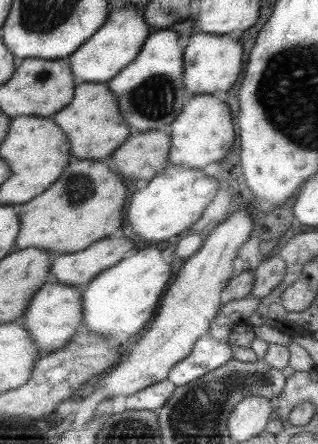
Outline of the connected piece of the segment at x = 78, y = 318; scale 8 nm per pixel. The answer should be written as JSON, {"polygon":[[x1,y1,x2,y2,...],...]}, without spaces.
{"polygon":[[51,274,32,297,30,306,26,309,23,323,33,336,39,350,54,352,56,349,62,348,85,324,82,293,76,286,70,285,60,282]]}

